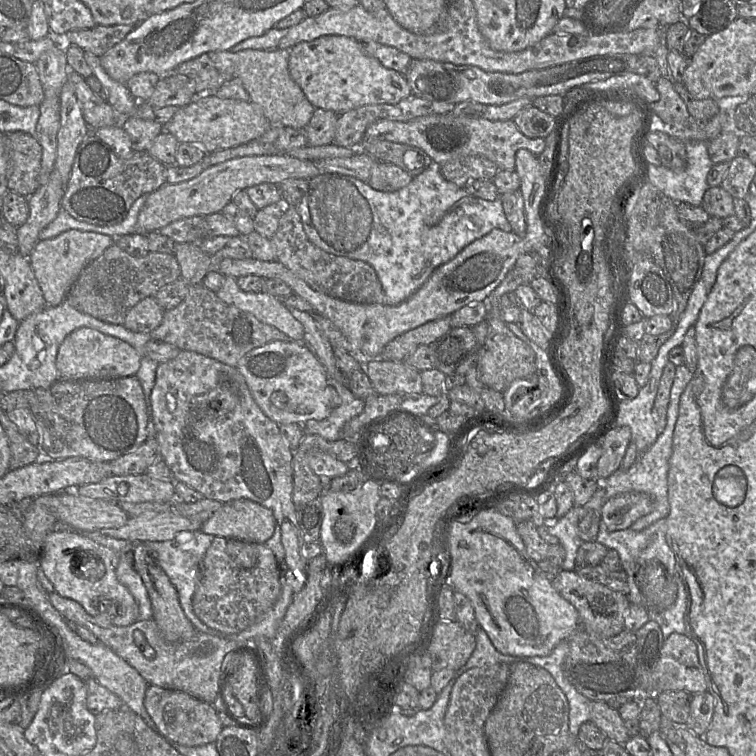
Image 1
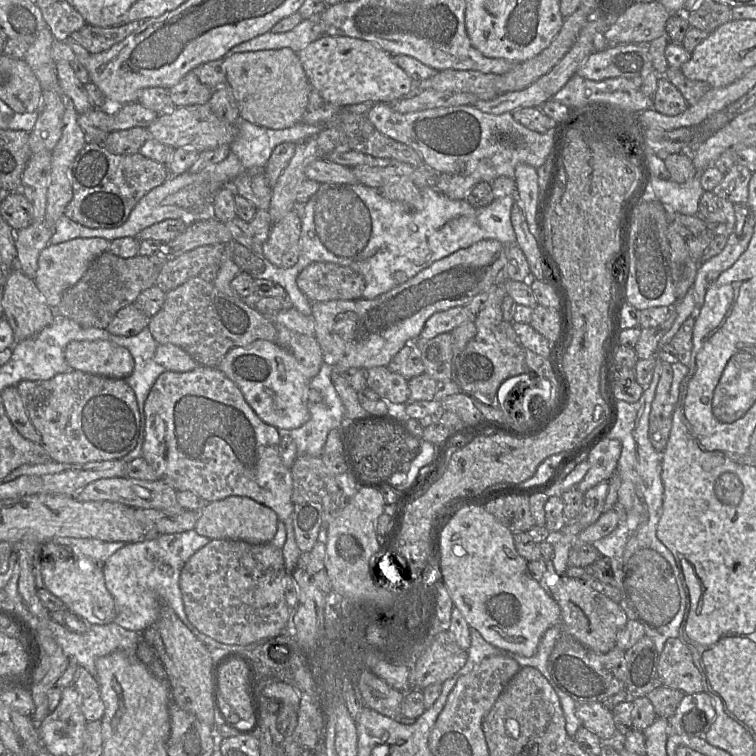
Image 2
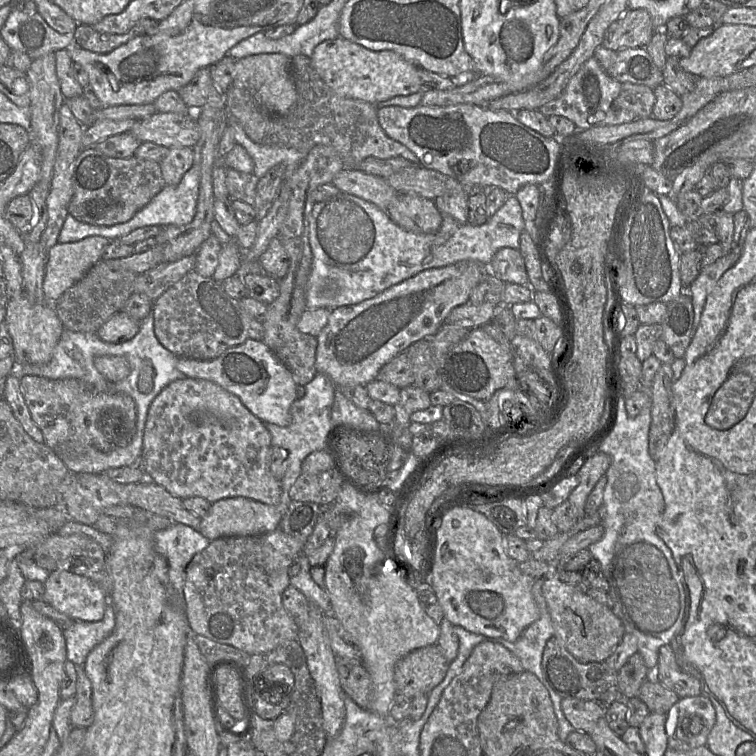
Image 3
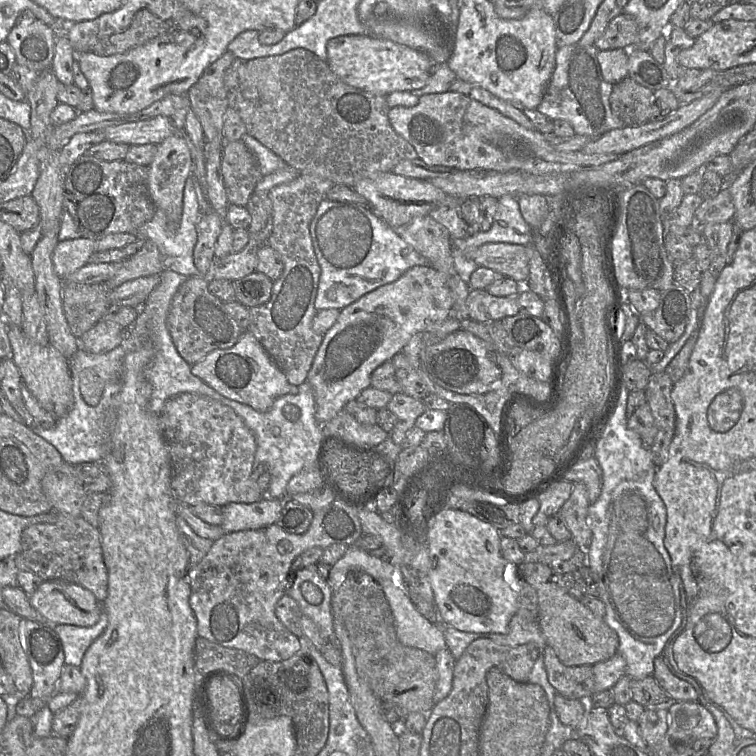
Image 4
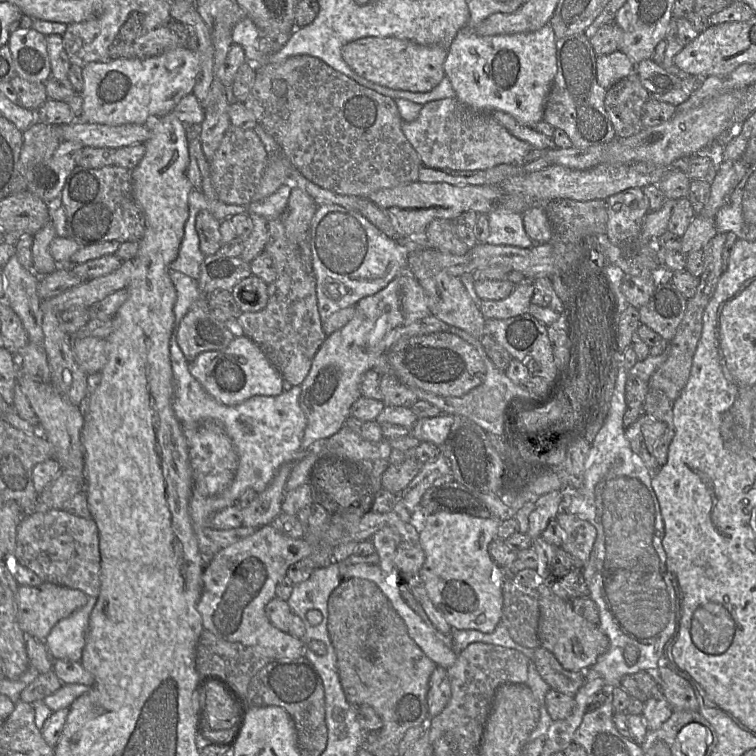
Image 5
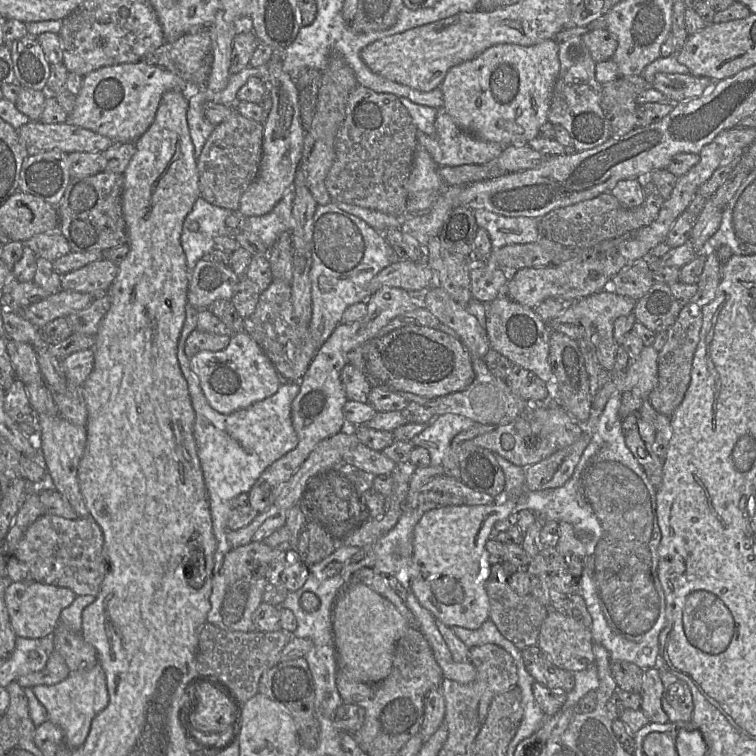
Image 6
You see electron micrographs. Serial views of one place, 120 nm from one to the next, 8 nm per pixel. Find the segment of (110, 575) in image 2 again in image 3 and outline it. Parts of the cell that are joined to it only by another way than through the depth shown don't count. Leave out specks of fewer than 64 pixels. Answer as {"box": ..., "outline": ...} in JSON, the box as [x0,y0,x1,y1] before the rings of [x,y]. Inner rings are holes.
{"box":[153,522,211,596],"outline":[[[178,522],[154,532],[153,539],[156,551],[167,559],[170,582],[179,596],[184,595],[186,568],[194,555],[204,550],[211,540],[199,530]]]}

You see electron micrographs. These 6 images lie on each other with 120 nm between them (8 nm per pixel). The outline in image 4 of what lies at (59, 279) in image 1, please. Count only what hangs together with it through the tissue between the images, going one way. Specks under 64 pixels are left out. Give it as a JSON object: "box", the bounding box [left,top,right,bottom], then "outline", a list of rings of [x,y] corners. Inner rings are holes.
{"box":[52,238,95,280],"outline":[[[88,238],[59,241],[52,253],[54,271],[61,280],[67,279],[76,270],[89,263],[90,256],[95,252],[95,241]]]}

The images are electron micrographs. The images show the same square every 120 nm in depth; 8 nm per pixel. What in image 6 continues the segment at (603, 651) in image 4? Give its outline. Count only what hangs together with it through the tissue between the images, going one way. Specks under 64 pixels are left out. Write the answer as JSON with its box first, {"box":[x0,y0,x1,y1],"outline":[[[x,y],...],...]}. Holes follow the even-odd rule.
{"box":[537,609,595,672],"outline":[[[548,609],[537,646],[557,667],[568,672],[590,668],[595,663],[593,643],[590,628],[565,614]]]}

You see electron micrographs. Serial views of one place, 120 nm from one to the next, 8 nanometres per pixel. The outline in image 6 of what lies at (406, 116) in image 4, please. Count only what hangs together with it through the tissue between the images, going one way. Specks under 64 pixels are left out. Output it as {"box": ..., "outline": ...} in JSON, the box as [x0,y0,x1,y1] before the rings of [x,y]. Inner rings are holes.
{"box":[417,107,505,166],"outline":[[[443,107],[437,109],[435,120],[435,134],[428,136],[417,131],[417,144],[424,147],[438,166],[460,166],[463,164],[486,164],[496,159],[505,149],[496,142],[480,139],[466,131],[461,130],[448,115]]]}

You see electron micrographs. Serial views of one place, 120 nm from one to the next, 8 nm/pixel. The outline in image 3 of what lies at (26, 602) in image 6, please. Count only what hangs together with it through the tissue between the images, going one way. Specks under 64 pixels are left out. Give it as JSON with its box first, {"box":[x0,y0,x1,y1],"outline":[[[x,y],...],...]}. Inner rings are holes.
{"box":[44,571,108,622],"outline":[[[68,571],[49,574],[44,583],[45,602],[75,621],[98,622],[104,617],[108,604],[104,590],[92,580]]]}

